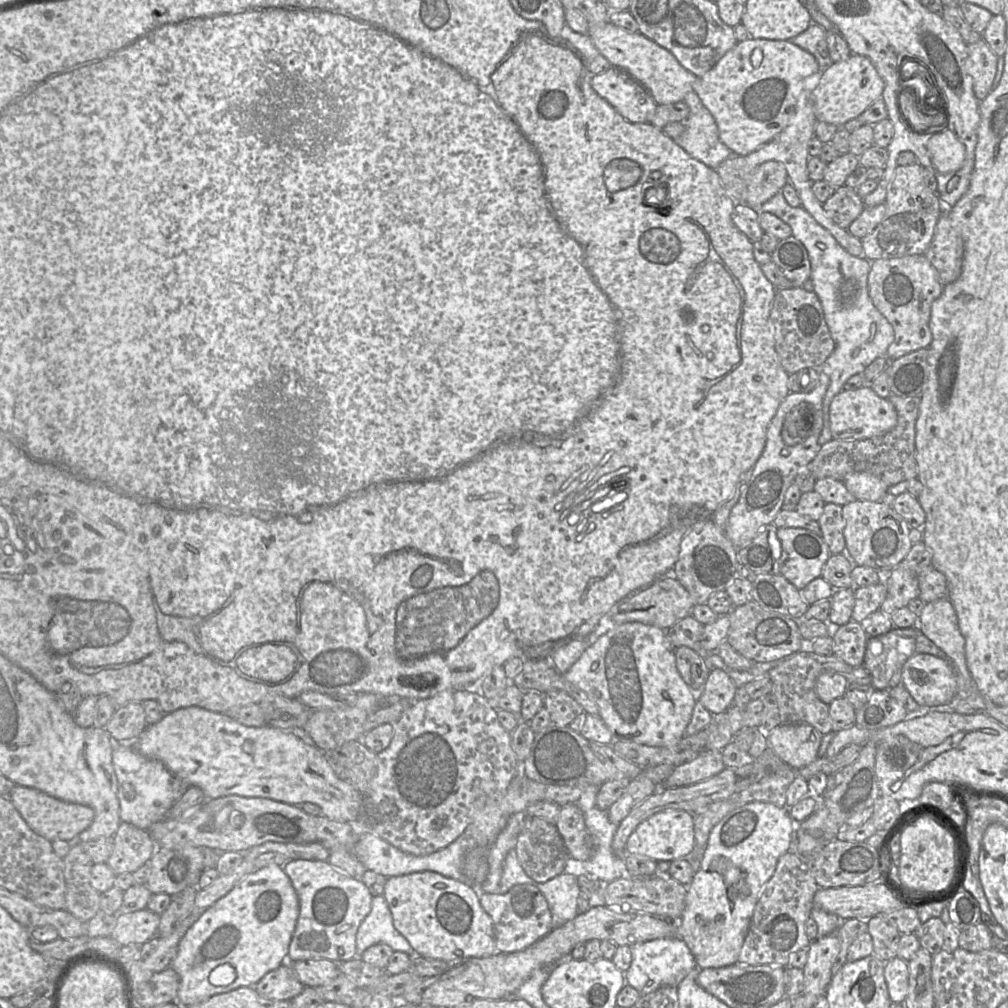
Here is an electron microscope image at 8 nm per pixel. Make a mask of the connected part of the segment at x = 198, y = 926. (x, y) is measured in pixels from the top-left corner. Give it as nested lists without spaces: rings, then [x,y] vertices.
[[[268,865],[237,883],[224,897],[206,909],[180,940],[171,967],[179,976],[176,1001],[183,1007],[239,987],[254,987],[268,972],[288,963],[287,956],[299,916],[299,900],[282,867]]]

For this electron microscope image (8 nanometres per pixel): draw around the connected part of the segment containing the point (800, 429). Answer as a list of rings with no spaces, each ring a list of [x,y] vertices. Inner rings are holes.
[[[802,402],[787,414],[781,436],[787,446],[795,446],[811,435],[813,406]]]

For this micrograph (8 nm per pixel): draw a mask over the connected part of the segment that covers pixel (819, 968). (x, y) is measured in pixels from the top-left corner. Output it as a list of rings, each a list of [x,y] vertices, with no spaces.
[[[837,931],[811,941],[803,969],[804,991],[801,994],[823,998],[831,981],[831,968],[839,950]]]

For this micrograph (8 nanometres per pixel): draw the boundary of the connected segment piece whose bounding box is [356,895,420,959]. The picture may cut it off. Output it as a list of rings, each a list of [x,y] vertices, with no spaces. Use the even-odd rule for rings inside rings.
[[[383,895],[372,898],[371,911],[360,924],[356,933],[356,957],[375,944],[387,944],[394,951],[400,951],[412,957],[420,956],[411,947],[407,939],[394,927],[392,915]]]

